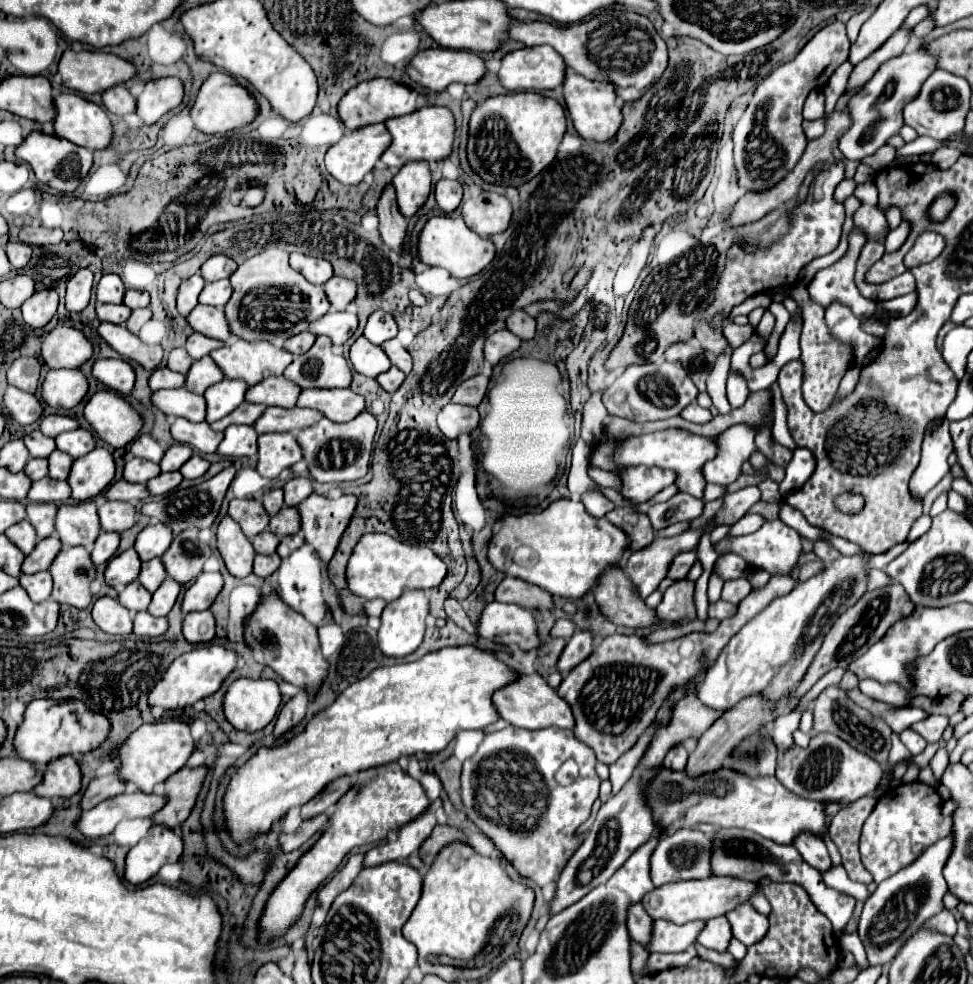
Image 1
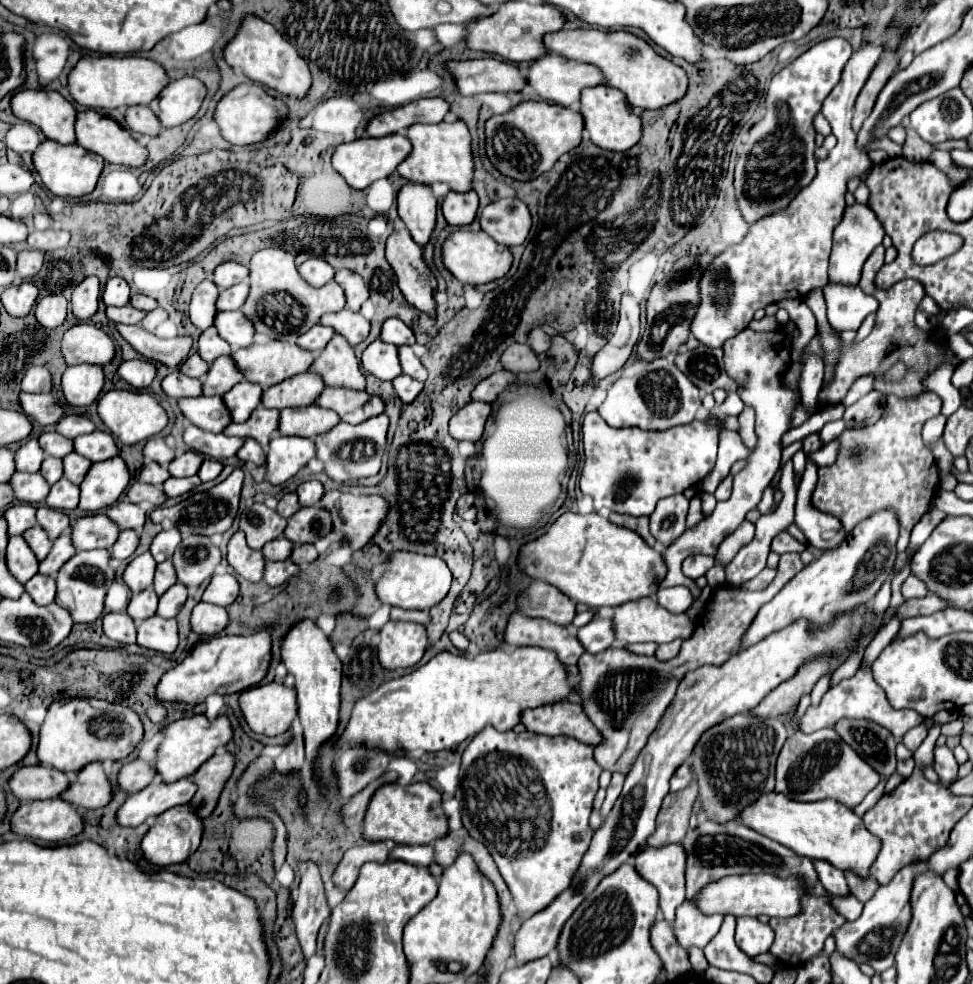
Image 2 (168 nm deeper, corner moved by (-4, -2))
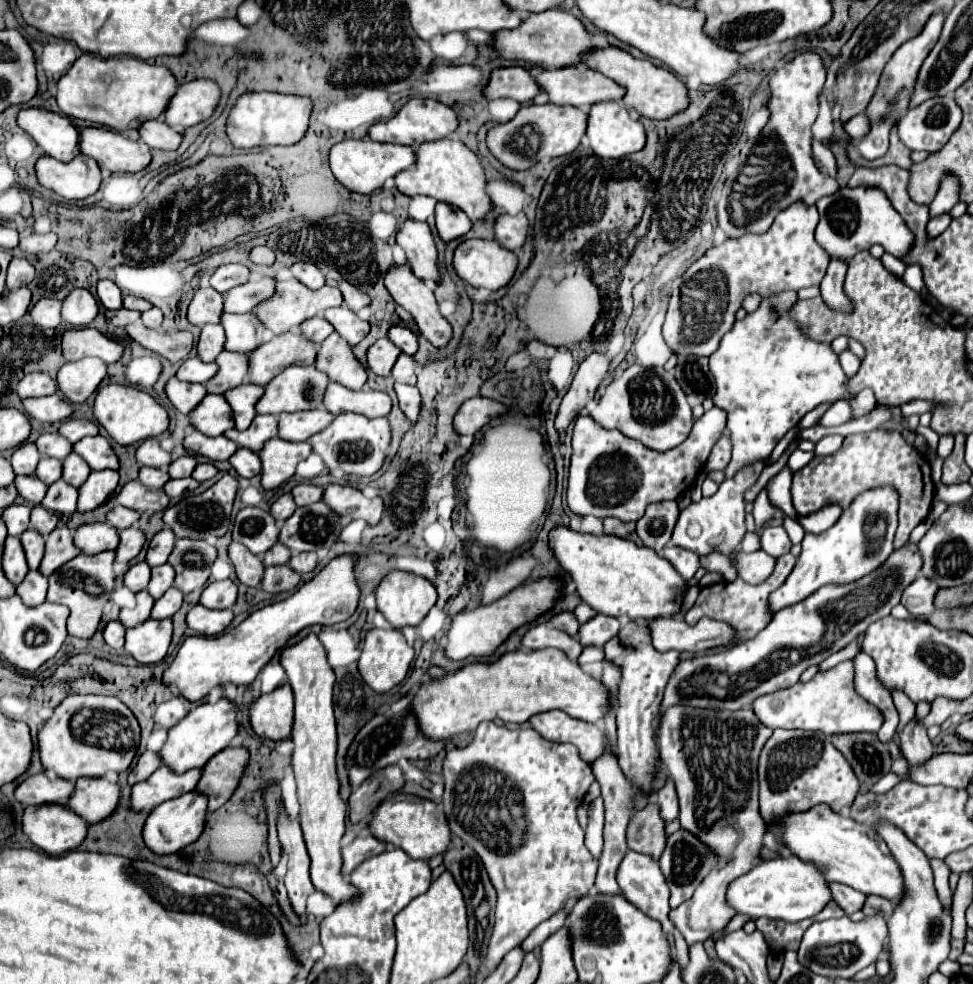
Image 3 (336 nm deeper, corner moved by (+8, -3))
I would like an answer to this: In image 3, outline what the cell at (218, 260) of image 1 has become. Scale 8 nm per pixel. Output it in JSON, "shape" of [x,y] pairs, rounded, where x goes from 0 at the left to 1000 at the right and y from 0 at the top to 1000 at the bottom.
{"shape":[[[228,269],[218,277],[216,290],[222,296],[232,298],[234,294],[238,294],[243,290],[253,288],[253,284],[255,284],[255,271],[251,271],[251,269]]]}

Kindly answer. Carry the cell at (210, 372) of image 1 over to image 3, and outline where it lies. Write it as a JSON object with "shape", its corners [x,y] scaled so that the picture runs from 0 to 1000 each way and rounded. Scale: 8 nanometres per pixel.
{"shape":[[[228,357],[222,363],[224,379],[210,391],[214,399],[230,399],[247,389],[251,389],[255,381],[255,365],[249,359]]]}

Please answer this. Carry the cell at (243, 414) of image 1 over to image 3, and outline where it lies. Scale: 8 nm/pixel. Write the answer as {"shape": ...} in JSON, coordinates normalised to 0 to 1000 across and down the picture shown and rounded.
{"shape":[[[263,422],[253,438],[234,436],[230,442],[234,446],[238,446],[245,454],[253,454],[253,456],[265,460],[275,446],[284,444],[284,440],[286,440],[284,422]]]}

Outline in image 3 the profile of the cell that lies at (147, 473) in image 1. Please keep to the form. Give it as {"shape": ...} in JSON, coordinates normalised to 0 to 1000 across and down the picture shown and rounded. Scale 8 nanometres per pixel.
{"shape":[[[144,475],[144,483],[142,483],[142,489],[146,493],[150,493],[152,497],[160,499],[160,497],[166,497],[169,491],[175,487],[175,483],[169,479],[169,477],[160,477],[160,475]]]}

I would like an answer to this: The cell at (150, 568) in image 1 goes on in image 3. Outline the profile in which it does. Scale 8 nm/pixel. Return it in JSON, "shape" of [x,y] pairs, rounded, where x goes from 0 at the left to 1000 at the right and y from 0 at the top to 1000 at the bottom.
{"shape":[[[169,572],[169,574],[162,574],[156,578],[156,588],[150,599],[154,601],[154,605],[158,609],[162,609],[171,603],[171,599],[177,597],[177,592],[179,592],[179,578],[173,572]]]}

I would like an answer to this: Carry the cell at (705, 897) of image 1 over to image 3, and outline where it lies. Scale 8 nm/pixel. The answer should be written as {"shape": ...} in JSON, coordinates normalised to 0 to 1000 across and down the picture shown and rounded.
{"shape":[[[812,869],[812,871],[798,871],[798,873],[783,875],[773,885],[754,893],[748,899],[746,914],[752,924],[771,930],[773,934],[789,932],[789,934],[804,934],[816,938],[843,928],[845,922],[855,912],[845,887],[835,877],[826,877],[820,871]]]}

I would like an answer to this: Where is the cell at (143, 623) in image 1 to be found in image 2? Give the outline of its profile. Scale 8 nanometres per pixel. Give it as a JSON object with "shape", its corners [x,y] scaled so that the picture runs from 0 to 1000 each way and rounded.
{"shape":[[[156,626],[142,636],[142,657],[177,665],[183,659],[183,636],[181,630],[169,630],[164,626]]]}

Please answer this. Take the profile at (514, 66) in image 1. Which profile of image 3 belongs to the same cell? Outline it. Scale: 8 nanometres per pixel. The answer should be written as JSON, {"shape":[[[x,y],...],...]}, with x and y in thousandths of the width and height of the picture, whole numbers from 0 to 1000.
{"shape":[[[588,66],[588,68],[578,68],[578,70],[557,70],[557,74],[553,74],[551,84],[555,84],[555,90],[563,97],[565,105],[569,107],[588,107],[588,109],[600,109],[604,111],[610,105],[617,103],[637,103],[641,97],[641,88],[633,86],[627,78],[619,76],[617,72],[604,70],[604,68],[596,68],[596,66]]]}

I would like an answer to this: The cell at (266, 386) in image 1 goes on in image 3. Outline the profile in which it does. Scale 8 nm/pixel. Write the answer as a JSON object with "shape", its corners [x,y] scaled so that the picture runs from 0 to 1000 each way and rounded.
{"shape":[[[296,373],[284,381],[275,391],[267,408],[265,420],[302,420],[331,414],[331,401],[337,391],[337,381],[325,373]]]}

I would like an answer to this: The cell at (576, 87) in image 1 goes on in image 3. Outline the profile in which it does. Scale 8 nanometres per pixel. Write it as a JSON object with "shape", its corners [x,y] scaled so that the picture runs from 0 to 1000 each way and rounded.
{"shape":[[[621,103],[606,109],[602,139],[608,153],[623,162],[654,155],[664,145],[660,125],[652,123],[637,103]]]}

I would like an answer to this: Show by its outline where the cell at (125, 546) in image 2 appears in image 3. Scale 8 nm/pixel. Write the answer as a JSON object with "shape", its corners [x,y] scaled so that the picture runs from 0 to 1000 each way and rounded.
{"shape":[[[132,536],[121,544],[123,544],[123,556],[119,556],[119,570],[129,572],[144,562],[148,554],[148,542],[142,536]]]}

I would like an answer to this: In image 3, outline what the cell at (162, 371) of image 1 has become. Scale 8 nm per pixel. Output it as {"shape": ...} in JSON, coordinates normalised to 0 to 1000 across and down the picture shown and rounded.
{"shape":[[[177,383],[171,389],[171,401],[183,418],[193,422],[201,414],[201,410],[208,408],[208,403],[212,401],[212,395],[206,389],[189,389]]]}

